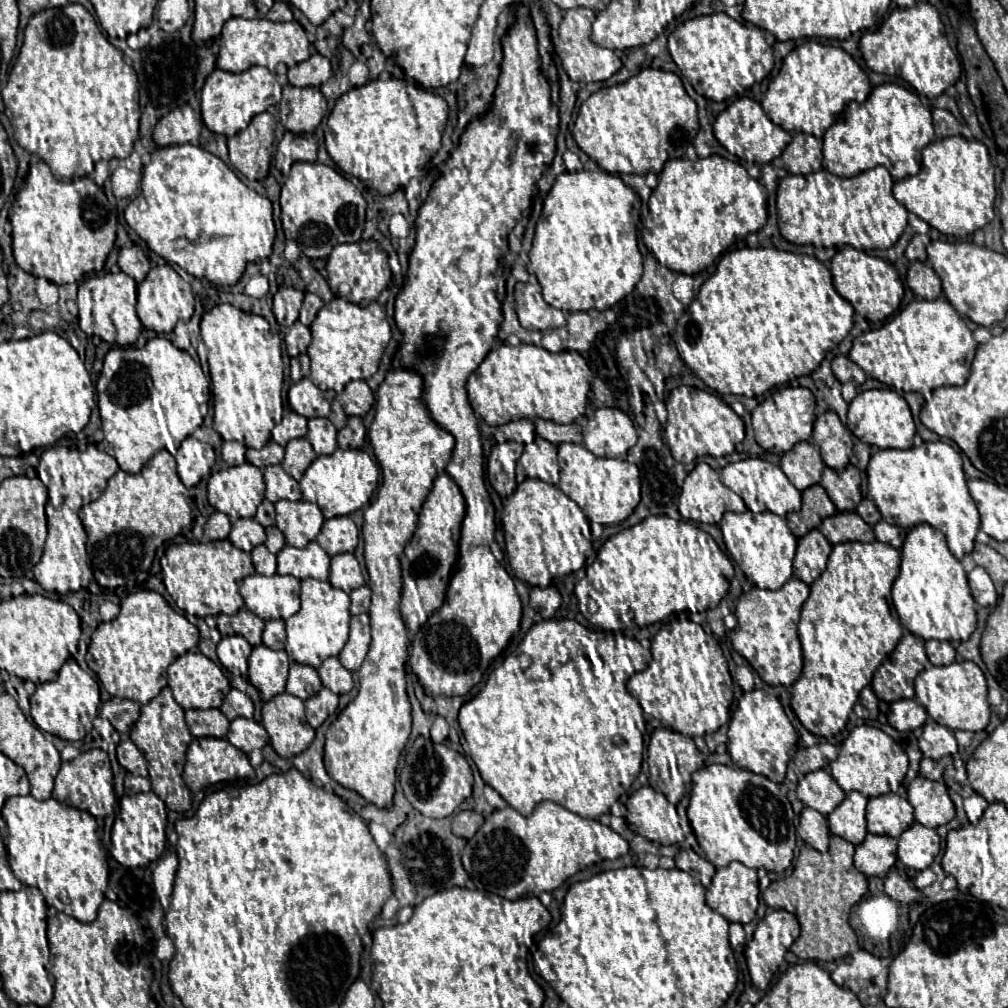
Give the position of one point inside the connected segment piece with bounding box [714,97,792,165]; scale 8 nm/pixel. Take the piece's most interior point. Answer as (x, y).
(744, 122)

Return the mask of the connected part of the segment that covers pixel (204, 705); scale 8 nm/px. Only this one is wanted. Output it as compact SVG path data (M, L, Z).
M192 649L168 667L168 687L172 689L174 699L182 709L212 709L222 705L222 699L230 691L230 681L214 661Z

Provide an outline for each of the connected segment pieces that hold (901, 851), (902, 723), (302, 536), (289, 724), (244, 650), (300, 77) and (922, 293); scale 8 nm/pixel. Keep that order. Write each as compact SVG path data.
M916 821L898 837L898 859L906 867L922 871L932 865L938 853L940 853L938 833Z
M898 699L890 705L888 723L898 731L914 731L926 723L926 709L914 699Z
M278 501L276 527L284 533L288 545L304 547L314 541L324 523L322 511L310 501Z
M278 693L262 705L262 725L280 757L294 757L314 741L314 729L304 715L304 701Z
M240 635L222 637L220 639L220 645L216 649L220 663L232 675L246 675L250 651L252 651L252 645L248 641L244 641L244 637L240 637Z
M314 53L310 59L288 69L288 81L296 87L320 87L330 79L330 75L330 61L320 53Z
M912 261L910 267L908 267L906 283L908 283L908 287L910 287L918 297L936 299L936 297L942 295L940 277L934 273L934 269L932 269L928 263Z

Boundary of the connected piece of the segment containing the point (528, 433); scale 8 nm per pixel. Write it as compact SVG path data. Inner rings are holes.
M520 419L510 421L506 425L494 429L493 438L497 443L515 441L518 443L530 443L534 441L534 421L532 419Z

